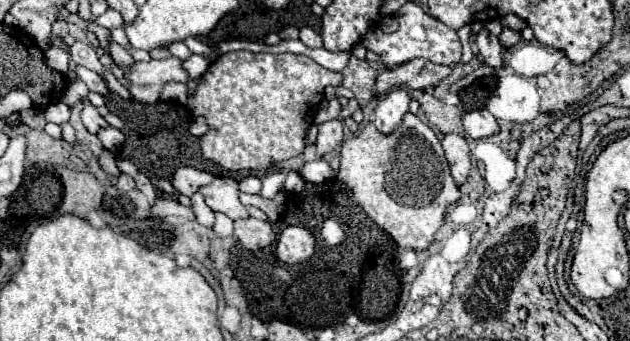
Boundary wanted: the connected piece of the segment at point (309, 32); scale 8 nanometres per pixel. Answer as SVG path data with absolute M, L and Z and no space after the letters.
M301 27L301 29L299 29L299 39L301 39L303 45L307 45L307 47L311 47L311 49L317 49L317 47L323 45L321 35L315 33L311 27Z

